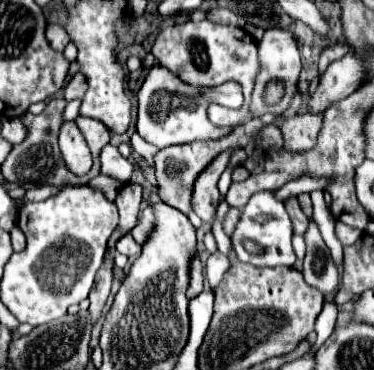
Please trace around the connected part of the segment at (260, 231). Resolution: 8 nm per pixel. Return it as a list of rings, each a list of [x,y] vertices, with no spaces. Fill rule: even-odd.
[[[261,191],[261,193],[255,193],[249,199],[249,203],[245,205],[245,209],[241,213],[241,221],[239,221],[239,225],[237,225],[235,233],[233,233],[233,247],[235,247],[237,257],[241,261],[253,263],[257,267],[277,267],[277,265],[291,267],[295,263],[295,253],[293,253],[293,247],[291,247],[291,237],[293,237],[293,225],[289,221],[285,205],[281,201],[277,201],[271,191]],[[259,217],[263,217],[263,221],[257,221]],[[245,241],[257,243],[263,251],[259,255],[249,253],[245,249],[245,245],[243,245]]]

